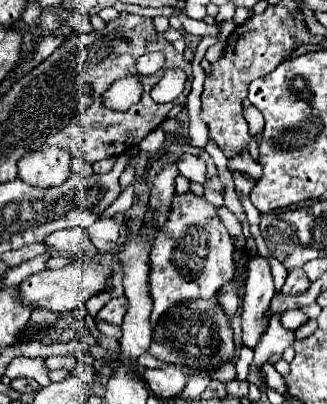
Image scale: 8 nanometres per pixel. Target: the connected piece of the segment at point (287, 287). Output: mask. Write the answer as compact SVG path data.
M292 269L292 271L288 271L286 283L282 287L282 293L300 295L300 293L308 291L308 287L310 287L310 279L306 277L306 273L302 269Z

